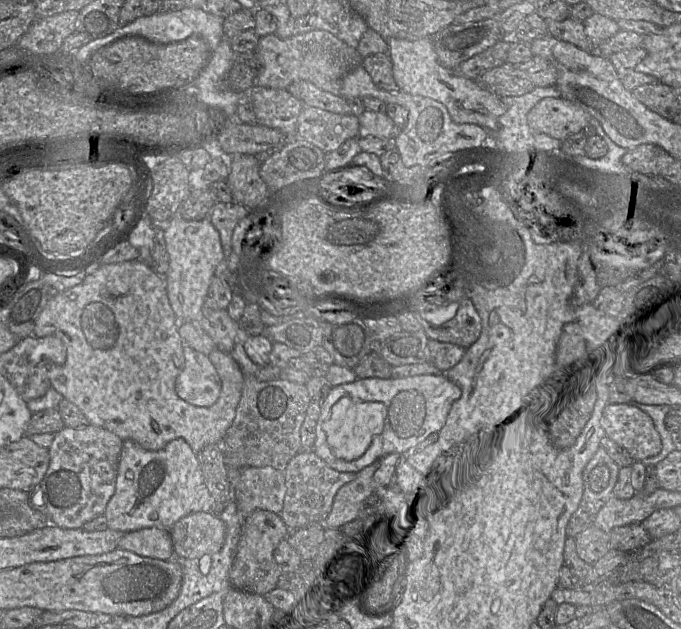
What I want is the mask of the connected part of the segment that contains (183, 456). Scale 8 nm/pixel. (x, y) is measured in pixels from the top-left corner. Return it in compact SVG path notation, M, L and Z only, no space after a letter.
M184 439L171 440L155 451L123 441L115 492L103 513L109 529L125 533L149 527L169 530L182 517L199 511L215 515L214 499L205 484L198 454Z

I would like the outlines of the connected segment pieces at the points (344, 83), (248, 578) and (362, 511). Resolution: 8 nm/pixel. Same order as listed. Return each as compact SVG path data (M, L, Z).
M362 63L341 80L341 96L346 99L371 96L383 101L391 101L390 91L379 90Z
M254 510L245 515L242 534L230 570L230 586L261 596L275 589L282 572L274 560L274 551L291 532L281 516L275 512Z
M379 461L366 466L353 481L344 484L336 493L330 512L319 523L325 530L336 529L366 515L366 504L374 491L373 474Z

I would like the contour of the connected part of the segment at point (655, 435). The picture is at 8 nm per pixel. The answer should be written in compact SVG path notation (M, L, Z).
M617 402L603 413L606 436L636 461L656 456L662 442L653 420L632 403Z

